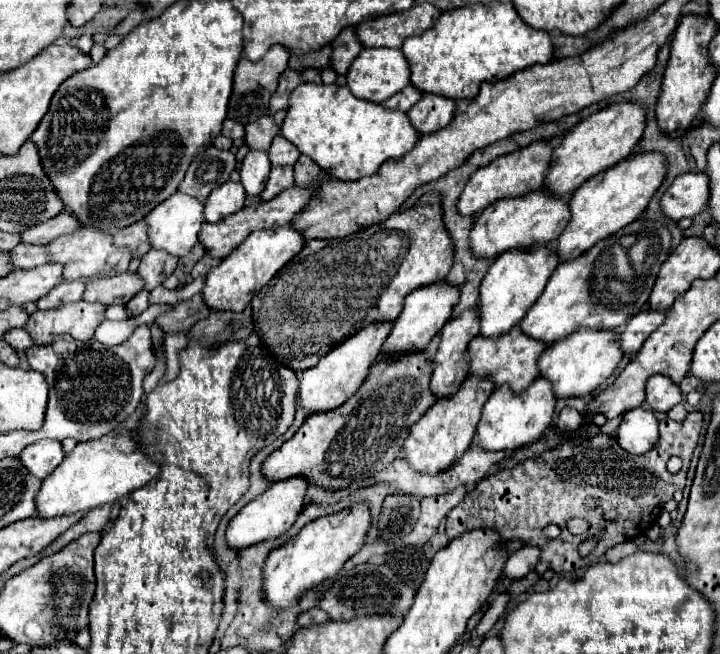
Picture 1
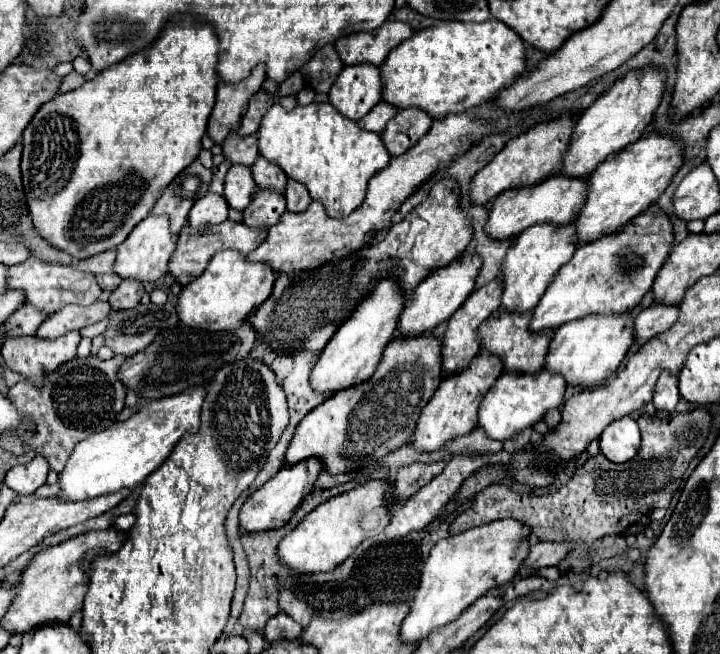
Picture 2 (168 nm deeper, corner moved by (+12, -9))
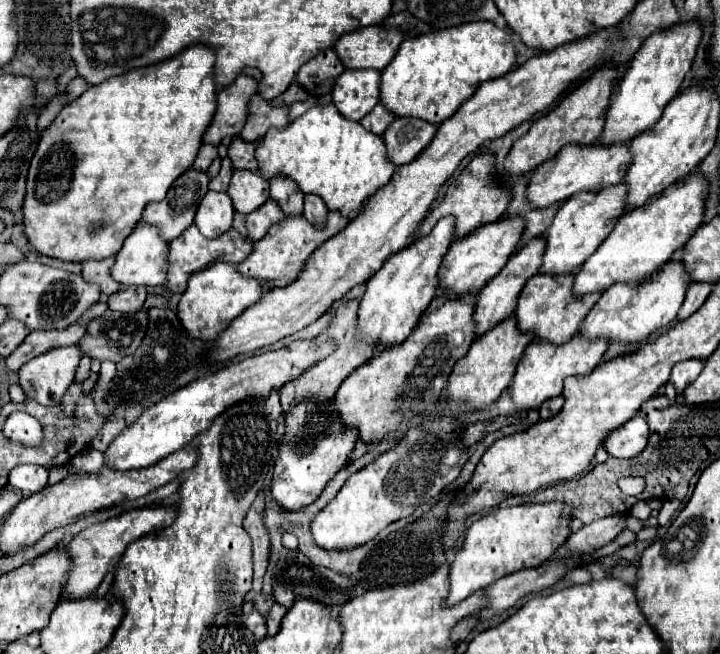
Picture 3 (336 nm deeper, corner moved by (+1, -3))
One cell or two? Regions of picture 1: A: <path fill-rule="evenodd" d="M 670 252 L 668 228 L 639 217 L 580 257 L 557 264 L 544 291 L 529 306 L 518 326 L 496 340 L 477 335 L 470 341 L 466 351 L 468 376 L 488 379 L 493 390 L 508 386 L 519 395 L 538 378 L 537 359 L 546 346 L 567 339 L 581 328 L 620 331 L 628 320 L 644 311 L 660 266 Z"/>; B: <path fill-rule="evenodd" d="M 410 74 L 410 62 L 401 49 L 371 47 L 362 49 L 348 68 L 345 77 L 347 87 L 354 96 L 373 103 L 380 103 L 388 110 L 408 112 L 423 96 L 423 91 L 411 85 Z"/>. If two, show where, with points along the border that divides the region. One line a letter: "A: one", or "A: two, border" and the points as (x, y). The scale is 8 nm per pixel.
A: two, border (518, 325), (525, 335), (539, 340), (545, 346)
B: two, border (410, 84), (395, 92), (380, 103)

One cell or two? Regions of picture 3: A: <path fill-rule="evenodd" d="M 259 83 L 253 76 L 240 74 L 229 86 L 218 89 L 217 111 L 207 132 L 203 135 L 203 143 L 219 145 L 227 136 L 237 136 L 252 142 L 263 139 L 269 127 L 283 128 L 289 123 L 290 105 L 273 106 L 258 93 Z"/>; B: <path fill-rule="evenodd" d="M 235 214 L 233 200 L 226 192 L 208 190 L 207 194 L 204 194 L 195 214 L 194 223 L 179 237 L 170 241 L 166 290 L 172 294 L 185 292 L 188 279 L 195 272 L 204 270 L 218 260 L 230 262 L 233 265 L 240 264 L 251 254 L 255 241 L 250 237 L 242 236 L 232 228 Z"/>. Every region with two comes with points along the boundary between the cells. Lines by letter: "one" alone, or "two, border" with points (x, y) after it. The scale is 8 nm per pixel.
A: two, border (257, 93), (248, 102), (246, 121), (239, 132), (240, 134)
B: two, border (193, 223), (204, 235), (211, 237), (231, 228)

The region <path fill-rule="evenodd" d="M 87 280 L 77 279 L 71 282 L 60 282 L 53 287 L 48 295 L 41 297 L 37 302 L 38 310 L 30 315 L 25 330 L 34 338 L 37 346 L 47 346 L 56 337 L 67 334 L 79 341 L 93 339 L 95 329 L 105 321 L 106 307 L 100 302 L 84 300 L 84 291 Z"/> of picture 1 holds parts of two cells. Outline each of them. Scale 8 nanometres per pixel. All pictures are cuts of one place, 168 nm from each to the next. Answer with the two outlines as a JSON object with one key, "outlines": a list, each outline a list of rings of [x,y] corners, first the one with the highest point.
{"outlines":[[[[77,279],[71,282],[60,282],[53,287],[48,295],[41,297],[37,302],[38,310],[51,310],[65,306],[66,303],[80,301],[84,296],[87,280]]],[[[84,298],[74,303],[66,303],[65,306],[56,307],[51,310],[36,310],[30,315],[25,330],[29,336],[34,338],[37,346],[47,346],[56,337],[67,334],[79,341],[93,339],[95,329],[105,321],[106,307],[100,302],[88,302]]]]}

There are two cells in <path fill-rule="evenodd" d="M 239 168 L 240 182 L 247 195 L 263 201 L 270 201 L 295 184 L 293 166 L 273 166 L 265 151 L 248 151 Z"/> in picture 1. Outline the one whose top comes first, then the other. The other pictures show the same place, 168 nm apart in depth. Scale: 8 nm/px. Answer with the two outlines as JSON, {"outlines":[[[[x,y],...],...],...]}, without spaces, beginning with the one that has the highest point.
{"outlines":[[[[250,150],[239,163],[240,182],[247,195],[259,196],[262,193],[272,168],[268,153]]],[[[272,166],[269,173],[269,179],[265,187],[258,196],[258,199],[270,201],[284,191],[288,187],[293,187],[295,184],[293,166]]]]}

